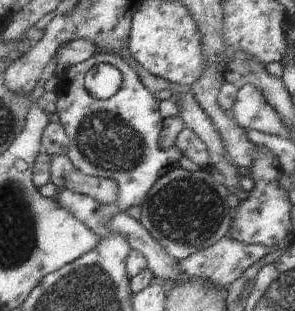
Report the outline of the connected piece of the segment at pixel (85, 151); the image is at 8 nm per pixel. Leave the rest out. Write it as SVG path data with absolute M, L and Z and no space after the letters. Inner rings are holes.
M95 54L93 58L86 60L84 63L77 63L75 66L69 67L60 77L59 86L55 92L59 95L58 101L58 116L61 126L67 131L70 136L70 145L67 156L71 162L82 173L92 177L108 178L117 181L119 200L114 205L98 205L95 198L83 193L74 193L70 190L57 191L54 199L65 207L72 215L79 217L90 229L100 229L106 227L107 224L114 218L114 213L125 213L129 210L129 206L142 206L148 198L149 191L152 190L155 183L167 172L176 169L179 166L179 160L185 156L181 149L177 146L164 149L159 146L159 138L163 132L164 116L160 111L160 100L157 100L139 80L139 74L131 68L121 55L103 55ZM109 63L115 68L118 68L123 75L124 81L119 92L110 99L95 98L84 85L86 74L92 68Z

